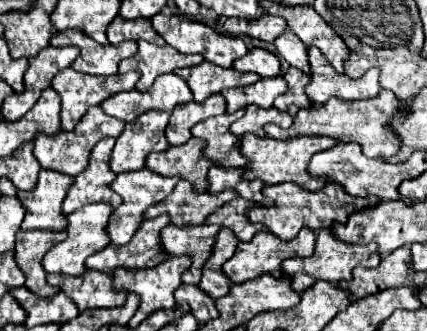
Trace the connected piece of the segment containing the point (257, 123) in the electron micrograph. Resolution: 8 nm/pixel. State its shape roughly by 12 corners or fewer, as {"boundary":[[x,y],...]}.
{"boundary":[[251,104],[233,122],[235,136],[265,136],[265,124],[289,128],[293,116]]}

